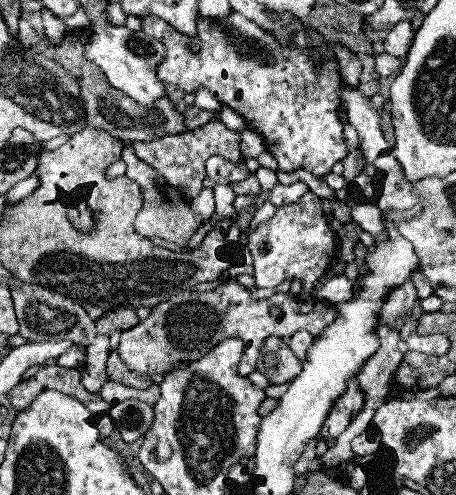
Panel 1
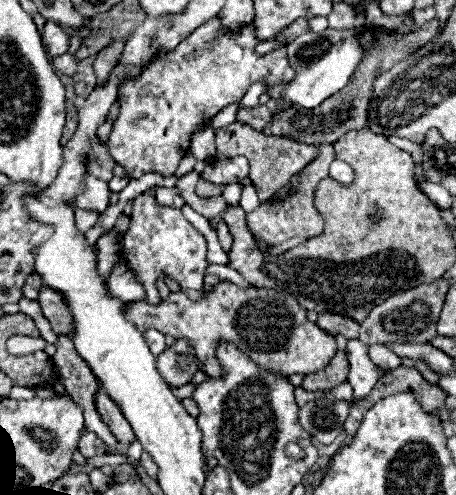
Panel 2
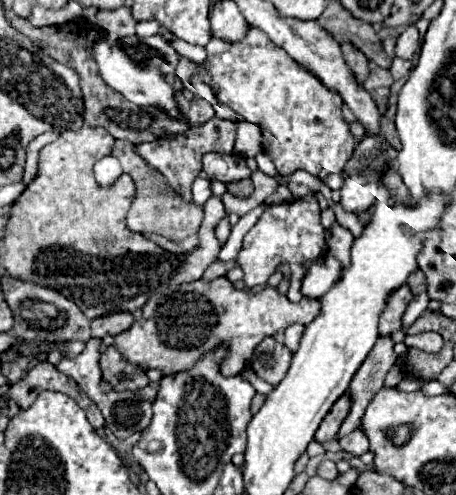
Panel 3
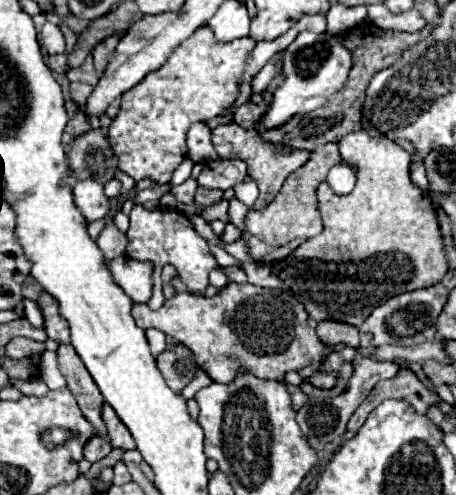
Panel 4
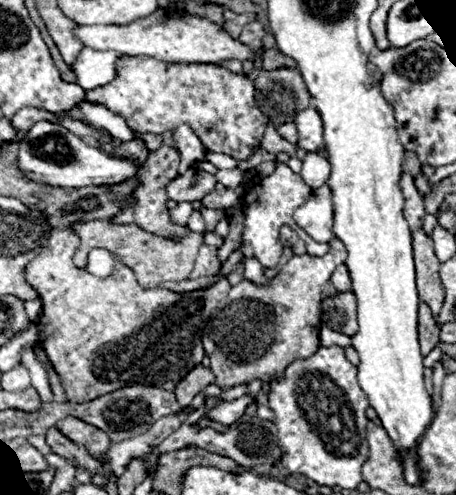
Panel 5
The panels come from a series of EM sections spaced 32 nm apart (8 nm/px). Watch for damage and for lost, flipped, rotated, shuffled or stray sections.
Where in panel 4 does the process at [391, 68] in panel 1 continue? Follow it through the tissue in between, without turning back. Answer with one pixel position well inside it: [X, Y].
[57, 63]

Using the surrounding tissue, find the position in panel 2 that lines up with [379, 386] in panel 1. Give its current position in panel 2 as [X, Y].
[76, 386]

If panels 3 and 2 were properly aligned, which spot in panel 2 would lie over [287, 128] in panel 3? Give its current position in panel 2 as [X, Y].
[174, 123]

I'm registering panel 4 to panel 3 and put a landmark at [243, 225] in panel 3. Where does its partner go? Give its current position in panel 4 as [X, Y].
[206, 230]

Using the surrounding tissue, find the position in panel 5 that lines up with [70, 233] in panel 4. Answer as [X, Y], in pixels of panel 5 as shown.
[345, 141]

